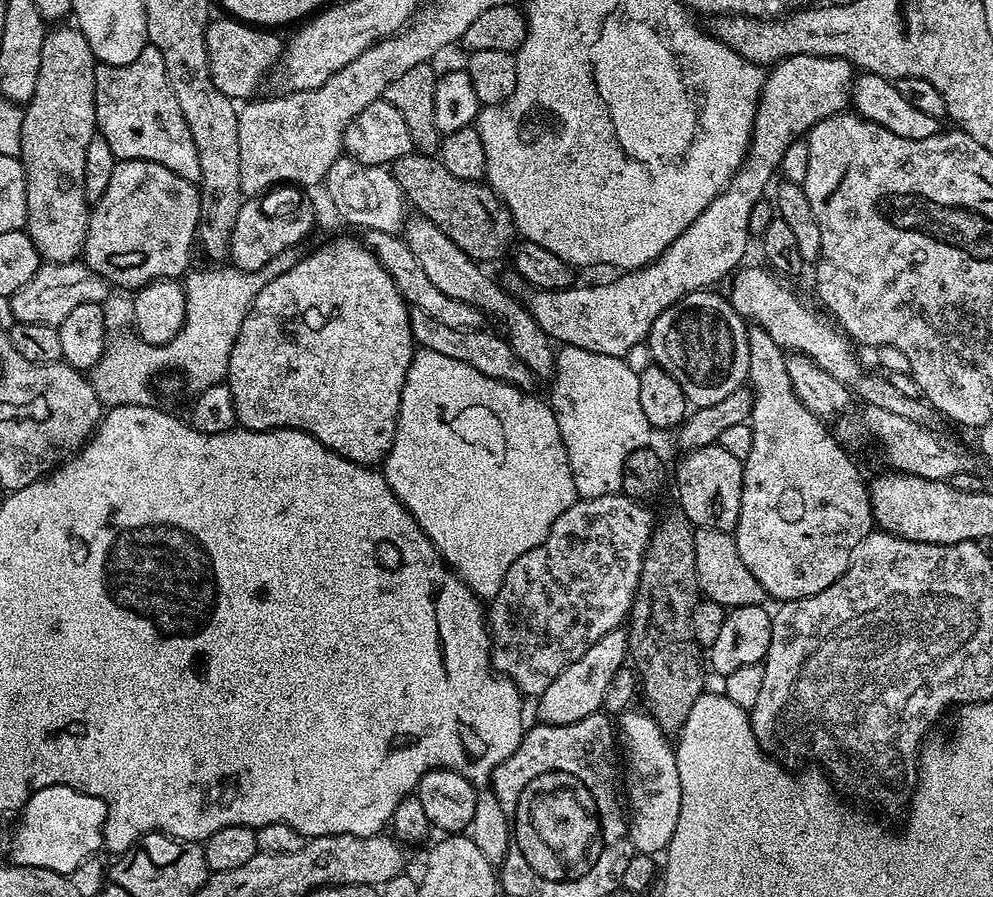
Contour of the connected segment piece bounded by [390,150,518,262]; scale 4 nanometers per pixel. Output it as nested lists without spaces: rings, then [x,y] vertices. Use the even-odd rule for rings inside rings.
[[[413,151],[391,165],[390,171],[396,177],[398,186],[404,192],[405,201],[416,207],[419,215],[426,217],[454,246],[477,262],[492,260],[495,256],[509,255],[518,233],[507,208],[496,199],[495,192],[486,182],[463,180],[450,174],[436,156],[424,156]]]

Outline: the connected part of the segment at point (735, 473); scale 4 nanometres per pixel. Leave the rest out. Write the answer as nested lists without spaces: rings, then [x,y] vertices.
[[[719,443],[707,444],[701,448],[693,448],[683,453],[676,472],[674,468],[674,480],[676,476],[676,492],[680,495],[679,511],[696,528],[717,528],[723,532],[732,532],[738,522],[738,514],[742,506],[742,478],[744,477],[743,463],[734,458],[734,454],[729,454],[727,450],[722,450]]]

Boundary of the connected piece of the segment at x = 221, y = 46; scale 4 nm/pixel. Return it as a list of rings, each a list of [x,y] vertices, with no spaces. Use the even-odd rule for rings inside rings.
[[[235,18],[224,19],[228,20],[213,19],[206,30],[206,58],[210,66],[212,81],[214,86],[218,86],[218,90],[222,90],[222,94],[226,94],[234,102],[248,99],[251,101],[257,95],[255,92],[259,90],[260,83],[264,80],[264,72],[271,73],[279,64],[282,55],[282,40],[272,33],[275,31],[265,30],[263,27],[253,26]]]

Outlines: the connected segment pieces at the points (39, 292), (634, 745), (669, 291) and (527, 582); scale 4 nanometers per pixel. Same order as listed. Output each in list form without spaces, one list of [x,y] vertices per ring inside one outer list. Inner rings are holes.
[[[71,260],[65,264],[49,264],[41,263],[40,269],[34,274],[34,278],[30,278],[30,282],[26,282],[26,286],[22,286],[22,290],[18,290],[7,301],[8,308],[12,311],[12,320],[17,324],[22,322],[42,322],[43,324],[54,324],[59,326],[62,318],[68,317],[77,306],[82,306],[82,302],[94,302],[95,304],[104,304],[107,301],[108,292],[110,293],[110,285],[102,279],[98,274],[94,274],[94,270],[90,270],[87,264]]]
[[[629,710],[619,713],[618,716],[618,744],[622,749],[623,763],[624,760],[628,763],[628,796],[626,792],[626,804],[630,809],[630,815],[627,817],[628,838],[632,841],[636,852],[663,853],[667,849],[670,838],[674,838],[674,826],[678,826],[678,810],[682,802],[676,749],[673,741],[658,726],[658,722],[654,722],[654,718],[648,715],[647,711],[636,711]]]
[[[791,56],[781,60],[769,72],[772,73],[769,76],[767,73],[762,80],[760,99],[756,103],[756,118],[752,127],[752,143],[748,145],[748,154],[743,164],[733,174],[728,185],[716,195],[714,202],[710,202],[710,206],[706,206],[706,210],[702,210],[702,214],[698,214],[698,218],[694,218],[694,222],[690,222],[690,226],[686,226],[686,230],[682,230],[682,234],[674,238],[670,247],[653,264],[646,268],[621,271],[617,275],[620,277],[609,284],[588,284],[585,288],[560,288],[557,292],[545,288],[530,291],[530,286],[514,270],[508,270],[508,273],[502,276],[506,291],[517,300],[526,301],[528,313],[534,318],[534,322],[538,322],[540,329],[557,345],[581,347],[582,350],[593,351],[594,354],[627,357],[627,352],[631,348],[636,348],[639,344],[641,347],[647,341],[648,331],[652,329],[662,310],[678,303],[681,298],[689,296],[692,292],[711,289],[719,280],[727,281],[745,263],[744,255],[747,254],[750,243],[750,210],[759,200],[765,199],[767,192],[764,191],[767,190],[776,167],[783,162],[784,155],[792,144],[792,136],[803,137],[818,122],[840,115],[849,107],[852,99],[854,69],[850,61],[842,58]]]
[[[617,494],[589,500],[581,498],[575,500],[570,510],[563,512],[554,522],[546,539],[538,546],[534,546],[534,550],[526,550],[526,554],[522,554],[522,558],[515,560],[514,566],[506,570],[506,578],[502,578],[502,586],[498,594],[492,597],[487,605],[486,623],[492,641],[492,667],[506,679],[513,680],[516,688],[525,697],[535,698],[542,694],[542,690],[546,690],[546,686],[550,686],[550,682],[554,682],[554,678],[558,678],[558,674],[562,674],[562,670],[566,670],[569,662],[578,662],[578,658],[582,658],[582,654],[586,654],[586,650],[590,650],[590,646],[594,646],[594,642],[598,642],[602,634],[610,634],[610,630],[621,627],[627,621],[629,612],[632,611],[632,600],[636,596],[644,551],[652,537],[653,527],[654,515],[652,516],[651,510],[641,501],[634,500],[630,496]]]

